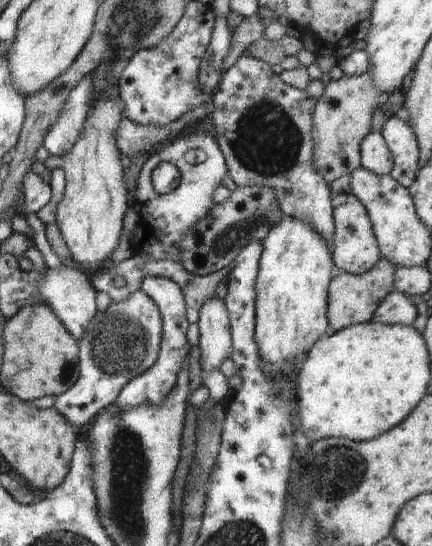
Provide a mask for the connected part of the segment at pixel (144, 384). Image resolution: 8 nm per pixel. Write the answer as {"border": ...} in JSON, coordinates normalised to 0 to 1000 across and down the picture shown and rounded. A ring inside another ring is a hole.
{"border":[[[336,507],[326,518],[329,533],[338,535],[363,555],[375,577],[380,617],[373,621],[373,639],[363,665],[347,678],[296,701],[278,720],[259,744],[250,745],[255,758],[308,751],[324,744],[368,744],[407,712],[410,690],[417,687],[421,667],[435,654],[435,625],[431,625],[431,562],[426,562],[426,542],[417,529],[400,524],[398,515],[384,509]]]}

